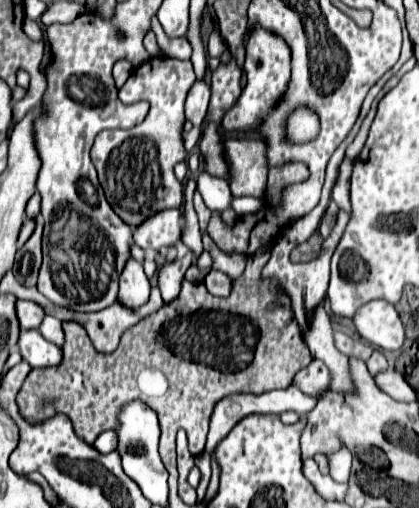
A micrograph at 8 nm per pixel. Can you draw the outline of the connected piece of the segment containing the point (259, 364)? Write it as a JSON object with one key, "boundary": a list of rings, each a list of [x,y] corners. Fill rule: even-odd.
{"boundary":[[[270,247],[259,250],[256,255],[248,257],[246,271],[240,279],[234,281],[234,289],[228,299],[218,299],[208,293],[204,283],[182,283],[182,293],[176,301],[166,303],[154,315],[142,319],[138,325],[128,329],[122,335],[118,349],[110,355],[98,353],[92,347],[92,341],[82,325],[64,323],[66,343],[64,343],[64,361],[60,367],[32,369],[26,377],[24,385],[18,391],[16,403],[20,415],[30,423],[42,423],[50,419],[54,413],[64,413],[74,425],[74,433],[94,445],[96,437],[112,429],[118,423],[120,407],[134,399],[152,407],[160,421],[160,457],[170,473],[170,479],[178,479],[176,471],[176,445],[174,437],[178,429],[204,429],[208,431],[208,421],[216,401],[236,391],[252,391],[264,393],[272,389],[286,389],[292,385],[294,375],[308,367],[312,355],[302,337],[302,331],[292,315],[290,297],[284,293],[276,279],[262,279],[258,258],[270,256]]]}

